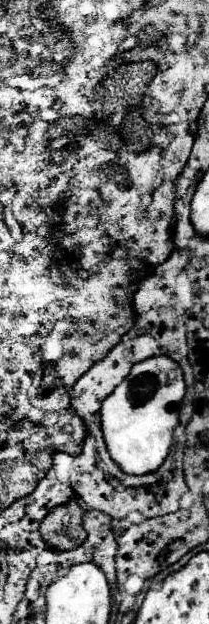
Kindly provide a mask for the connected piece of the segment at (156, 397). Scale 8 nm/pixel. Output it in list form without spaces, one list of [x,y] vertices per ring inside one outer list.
[[[153,356],[149,360],[137,362],[129,376],[103,400],[101,404],[101,430],[107,444],[107,450],[113,458],[113,462],[125,472],[125,474],[149,474],[157,472],[157,468],[165,462],[169,448],[173,444],[173,430],[179,422],[179,406],[185,396],[185,382],[183,372],[175,360],[169,360],[169,356]]]

